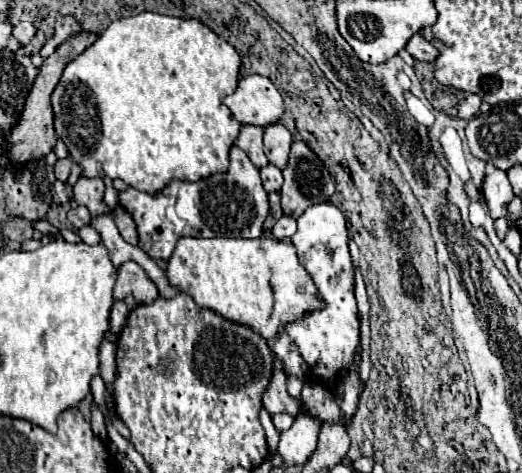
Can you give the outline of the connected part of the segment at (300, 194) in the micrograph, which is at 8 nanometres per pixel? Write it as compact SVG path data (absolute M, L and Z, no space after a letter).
M304 141L292 143L290 161L288 161L288 167L282 171L282 175L284 175L284 185L282 185L282 191L280 191L280 199L282 199L282 211L288 217L294 217L294 219L300 217L310 205L330 201L330 197L334 193L334 181L332 181L328 169L308 149L308 145Z

